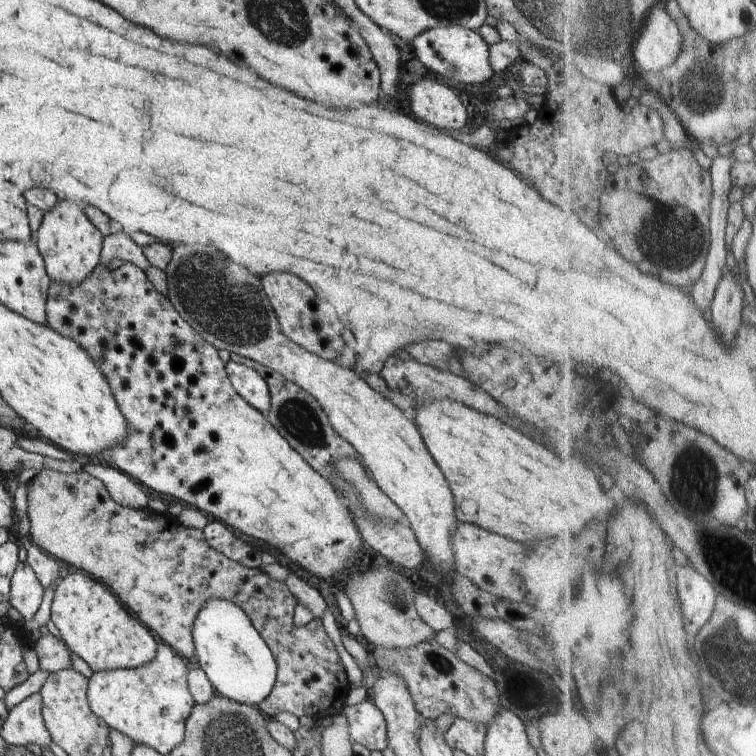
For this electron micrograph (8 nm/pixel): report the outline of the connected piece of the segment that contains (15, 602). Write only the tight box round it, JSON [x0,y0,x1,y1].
[9,562,43,620]

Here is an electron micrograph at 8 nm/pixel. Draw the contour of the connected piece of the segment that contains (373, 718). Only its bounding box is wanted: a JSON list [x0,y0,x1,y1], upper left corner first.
[340,697,386,751]

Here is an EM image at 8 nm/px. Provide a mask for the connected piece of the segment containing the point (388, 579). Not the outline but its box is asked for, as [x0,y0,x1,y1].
[343,564,435,650]

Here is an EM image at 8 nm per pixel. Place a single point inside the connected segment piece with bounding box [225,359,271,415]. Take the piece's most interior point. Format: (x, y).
(252, 387)

